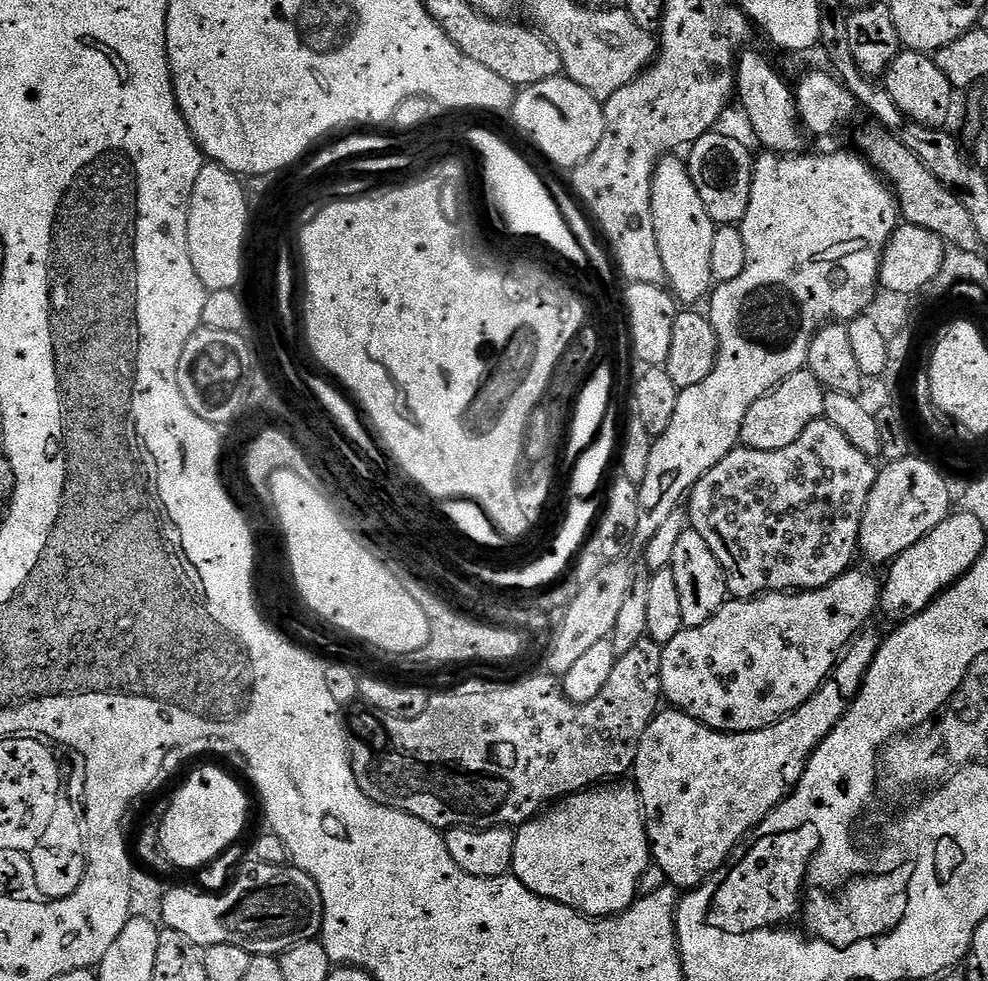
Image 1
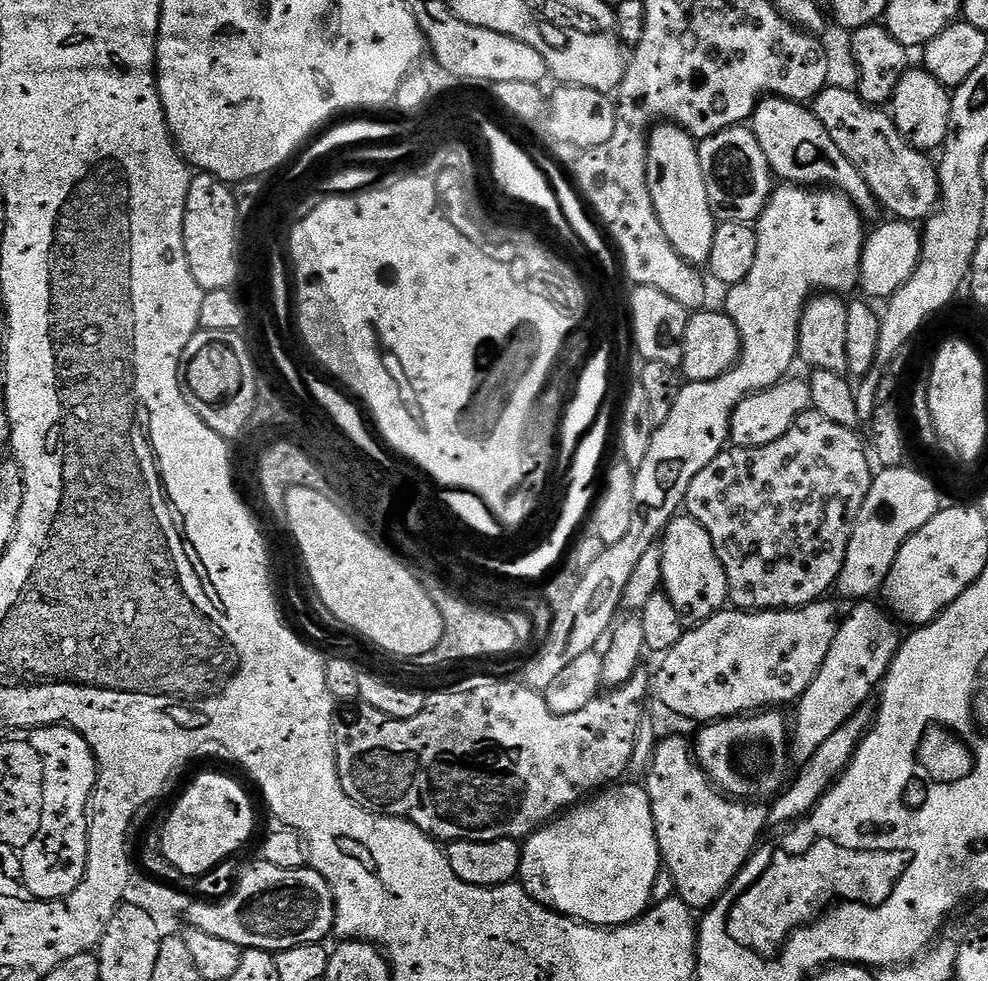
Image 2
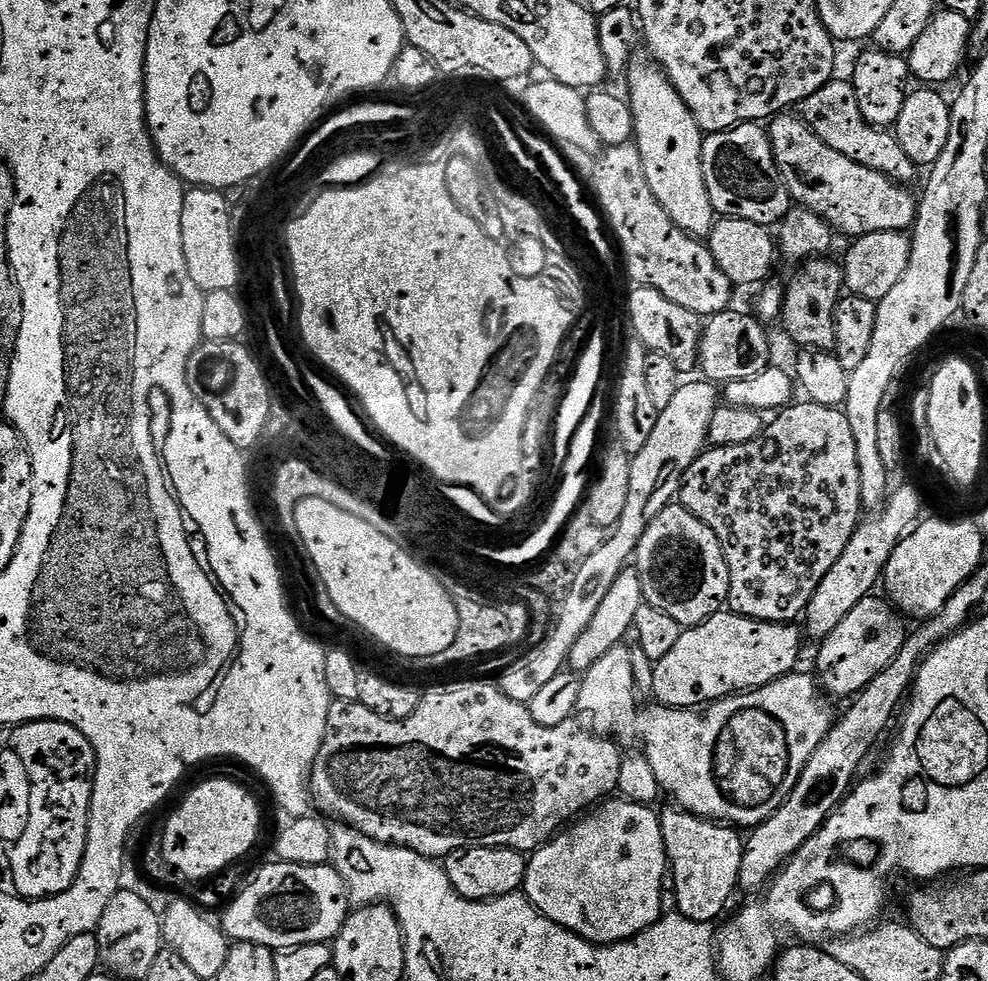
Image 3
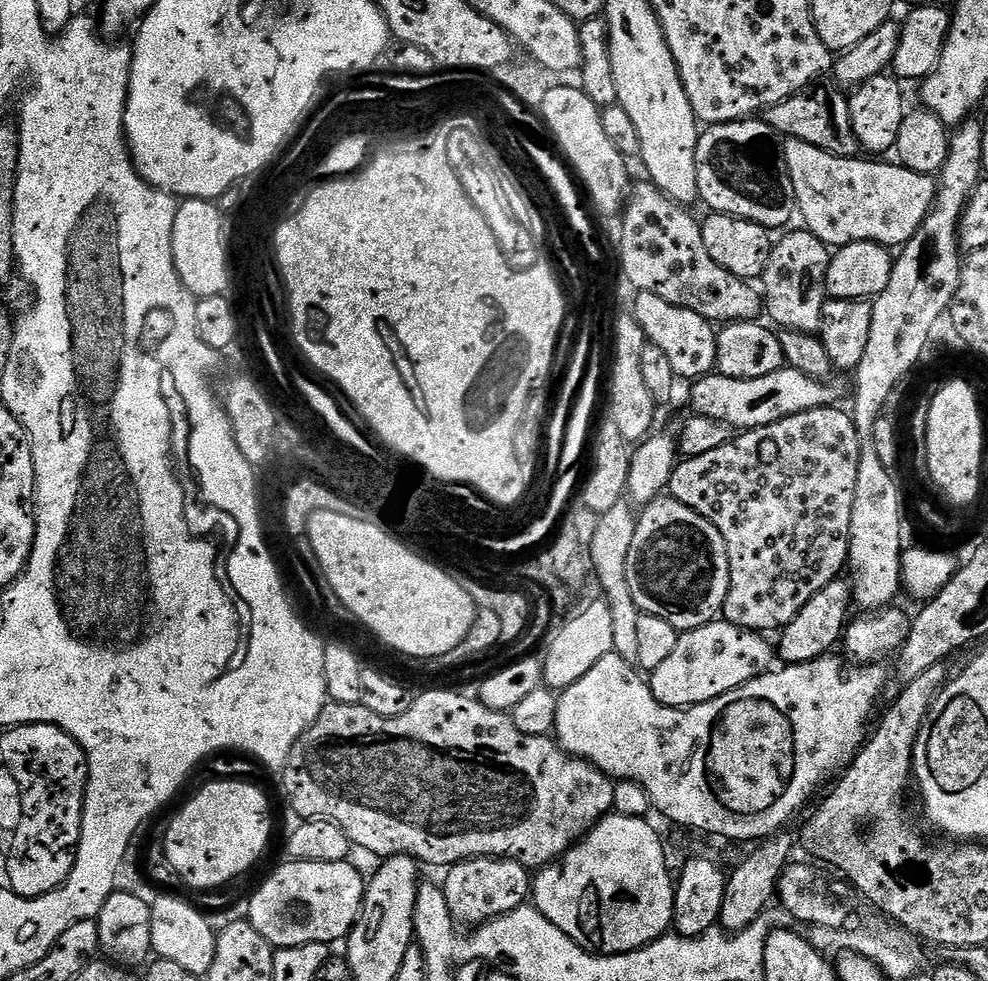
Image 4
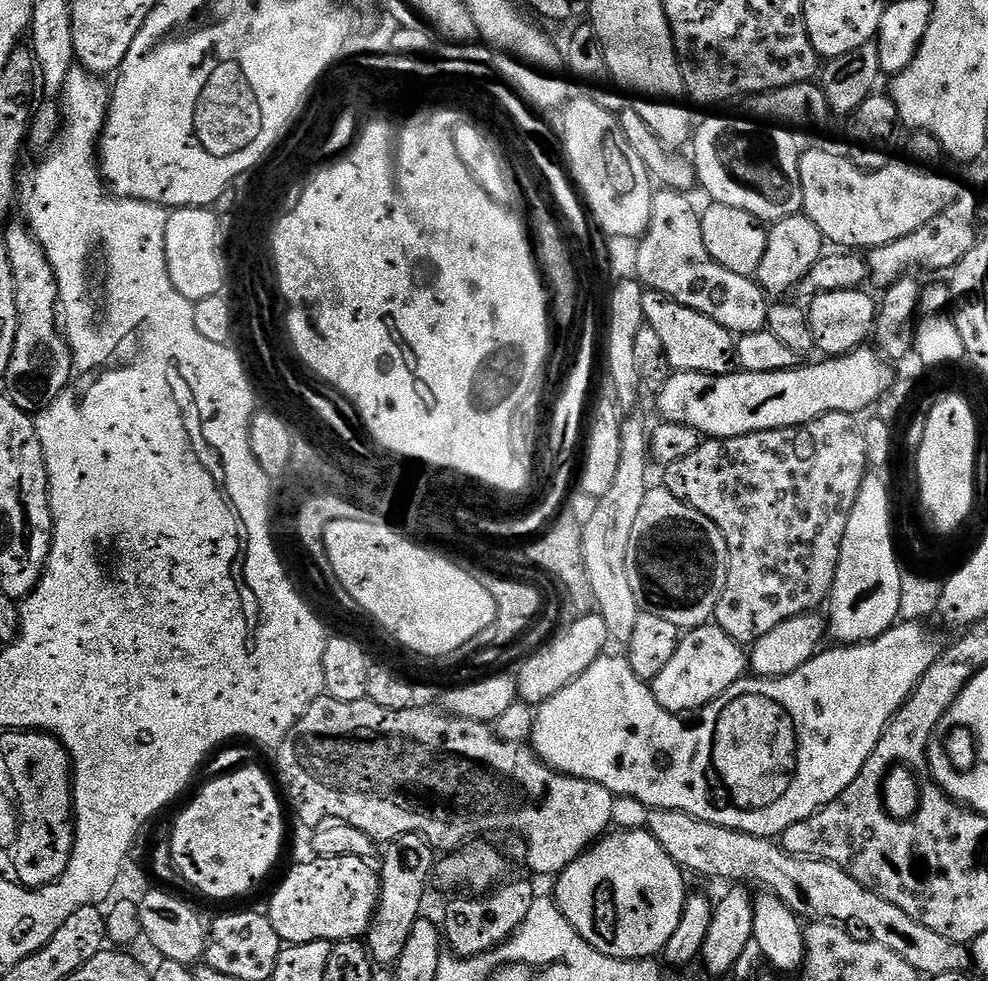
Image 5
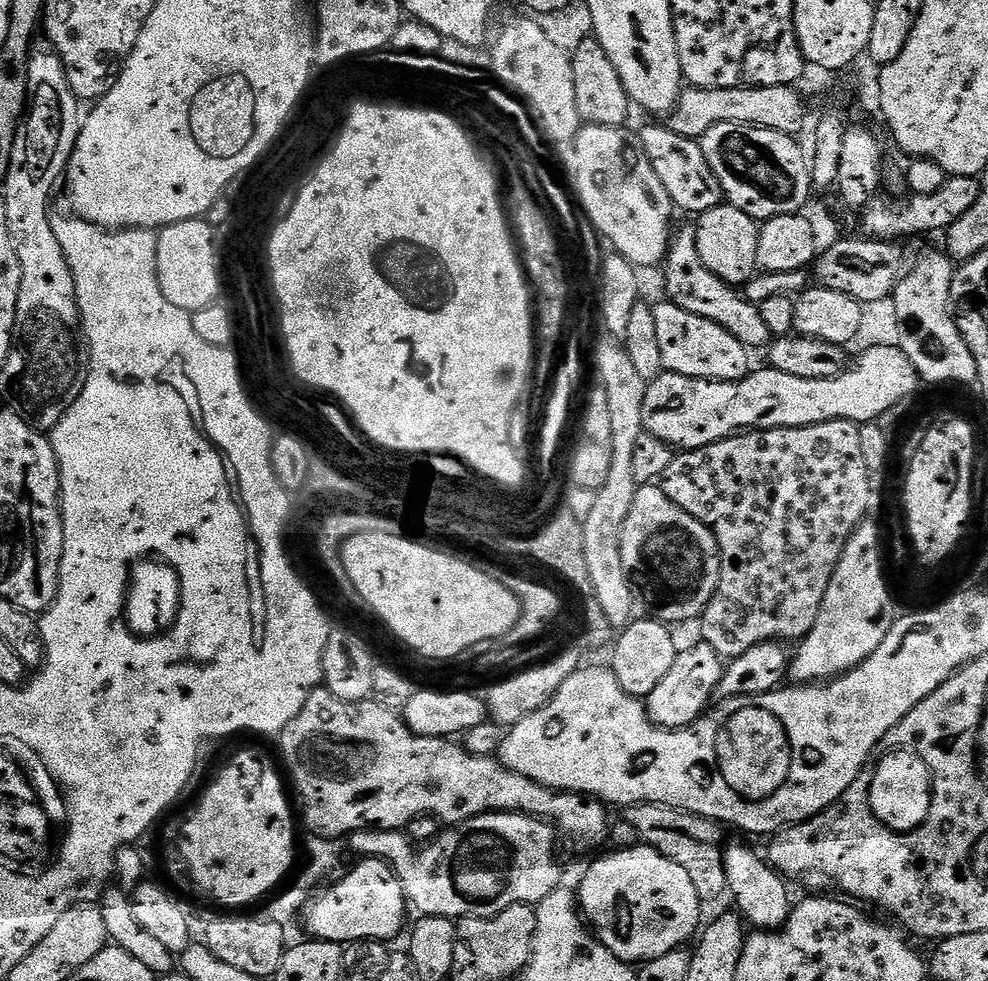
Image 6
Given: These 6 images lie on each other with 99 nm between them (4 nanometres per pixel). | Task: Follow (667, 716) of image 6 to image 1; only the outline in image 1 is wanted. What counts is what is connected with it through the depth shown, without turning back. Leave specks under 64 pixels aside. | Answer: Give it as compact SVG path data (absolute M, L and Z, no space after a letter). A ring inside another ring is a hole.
M849 570L834 582L830 582L825 588L815 588L812 592L765 592L762 596L754 596L750 600L729 599L718 611L702 626L697 628L685 628L668 644L663 645L662 670L660 671L660 690L665 701L668 700L673 709L678 712L684 712L690 718L702 722L708 728L715 728L718 732L753 732L768 728L774 722L778 722L788 713L798 710L806 698L810 698L824 681L832 674L841 656L844 655L845 648L851 644L853 638L865 627L864 624L872 615L877 615L878 605L880 603L881 581L871 576L868 572L856 572Z

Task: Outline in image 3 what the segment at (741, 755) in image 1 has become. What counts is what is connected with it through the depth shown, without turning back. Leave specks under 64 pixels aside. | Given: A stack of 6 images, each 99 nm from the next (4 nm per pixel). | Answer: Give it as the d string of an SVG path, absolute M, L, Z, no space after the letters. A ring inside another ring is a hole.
M873 594L862 598L862 602L838 622L837 629L819 641L820 653L816 656L815 671L824 672L822 688L829 697L852 698L870 686L870 682L894 662L908 638L910 628L904 625L905 617L887 599L879 600L878 596ZM671 806L659 813L662 826L664 850L668 854L670 865L670 888L676 891L675 911L681 912L691 920L707 920L716 922L725 915L732 895L737 895L742 870L742 854L744 853L745 837L735 827L715 820L703 820L693 812L686 812L679 807Z

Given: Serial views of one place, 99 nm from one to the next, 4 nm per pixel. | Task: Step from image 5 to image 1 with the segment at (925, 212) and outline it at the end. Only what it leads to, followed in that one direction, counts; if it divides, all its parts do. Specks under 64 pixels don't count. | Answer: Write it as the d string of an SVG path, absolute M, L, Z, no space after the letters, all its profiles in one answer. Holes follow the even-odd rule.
M741 51L736 62L735 95L738 100L740 96L744 116L748 119L753 134L760 139L759 147L781 154L803 153L805 133L800 125L800 113L796 110L796 93L793 85L788 85L776 73L775 66L762 53L748 51Z

